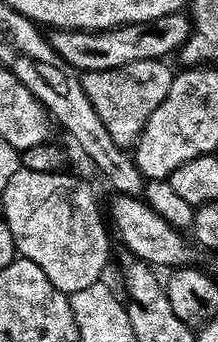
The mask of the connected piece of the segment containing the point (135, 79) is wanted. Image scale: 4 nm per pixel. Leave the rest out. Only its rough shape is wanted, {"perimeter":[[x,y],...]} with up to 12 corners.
{"perimeter":[[169,61],[81,71],[83,90],[121,148],[164,104]]}

